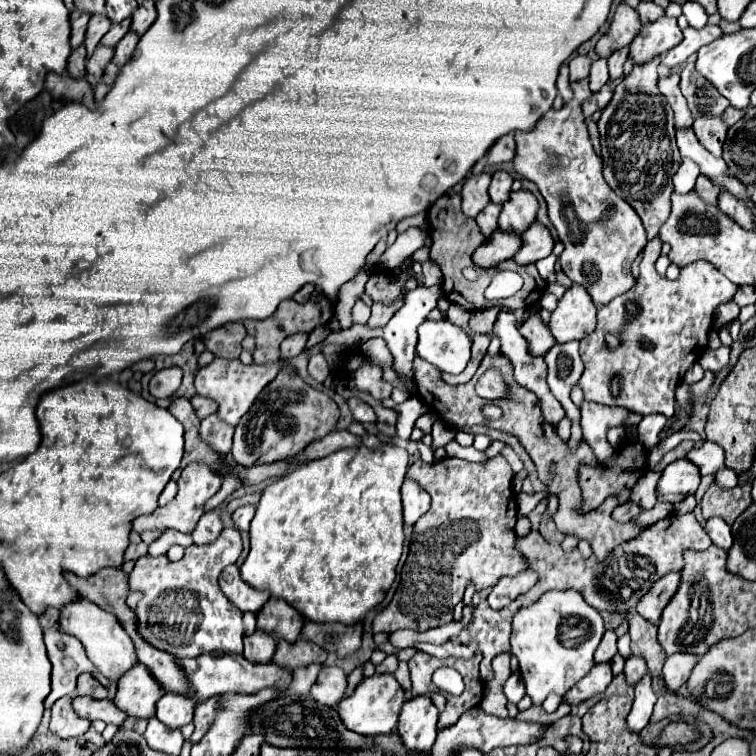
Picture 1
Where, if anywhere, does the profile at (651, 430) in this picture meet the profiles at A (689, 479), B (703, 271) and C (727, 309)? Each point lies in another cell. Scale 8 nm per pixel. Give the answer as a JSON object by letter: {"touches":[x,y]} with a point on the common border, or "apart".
{"A":"apart","B":{"touches":[657,413]},"C":"apart"}

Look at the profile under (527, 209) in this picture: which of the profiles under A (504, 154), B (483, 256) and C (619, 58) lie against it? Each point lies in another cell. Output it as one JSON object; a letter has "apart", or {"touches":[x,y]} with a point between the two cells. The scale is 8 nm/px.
{"A":"apart","B":{"touches":[508,231]},"C":"apart"}

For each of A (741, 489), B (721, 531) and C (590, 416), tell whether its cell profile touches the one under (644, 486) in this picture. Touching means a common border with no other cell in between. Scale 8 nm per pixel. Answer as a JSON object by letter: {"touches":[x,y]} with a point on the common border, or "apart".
{"A":"apart","B":"apart","C":"apart"}

